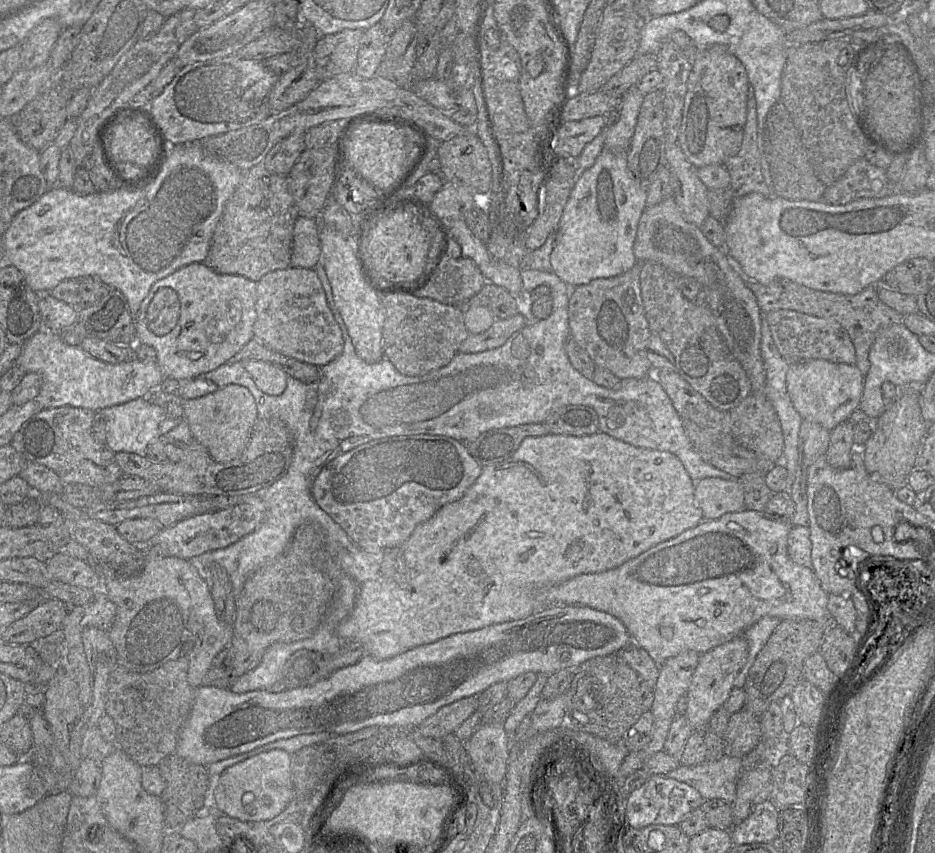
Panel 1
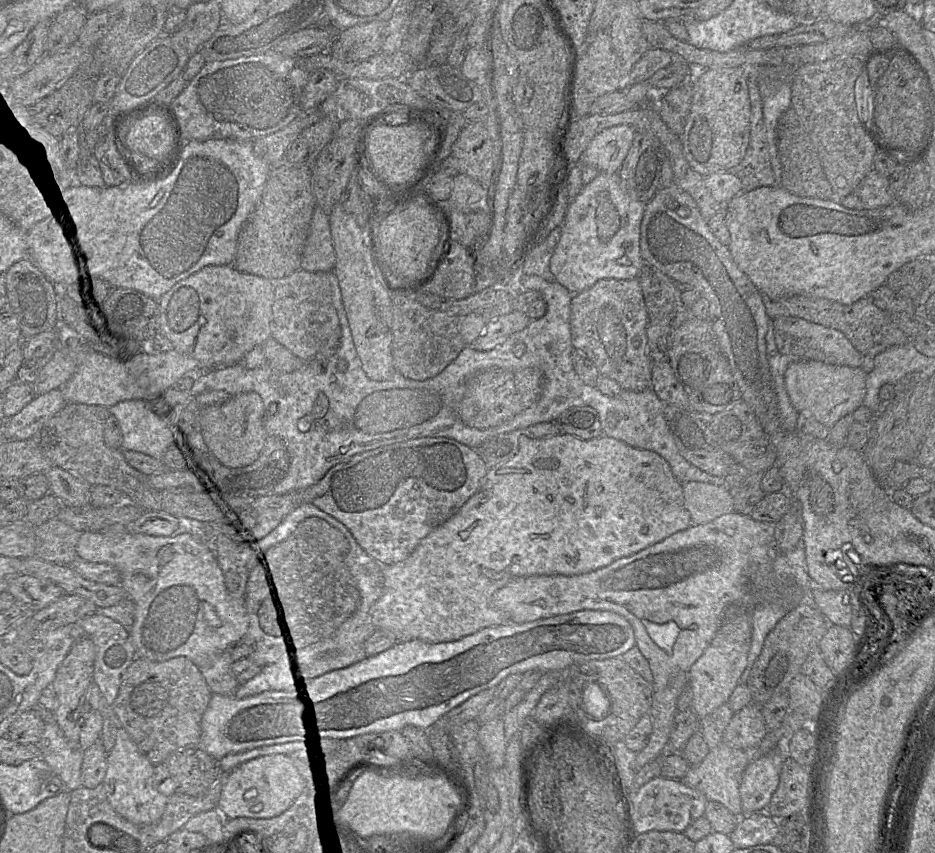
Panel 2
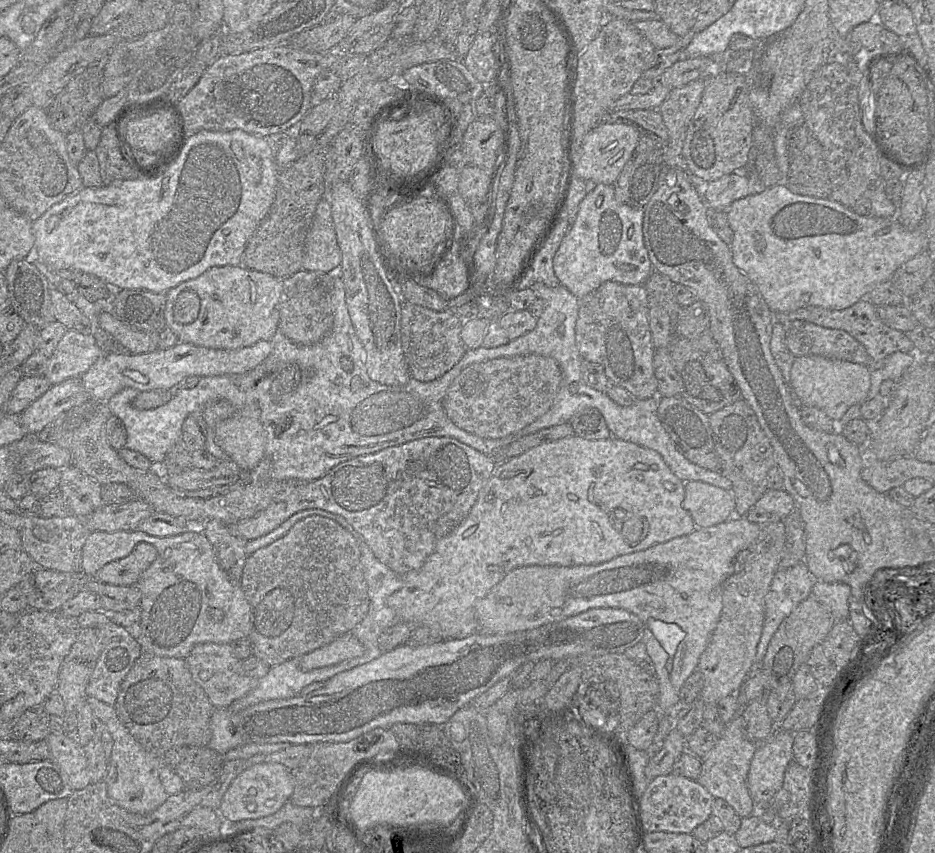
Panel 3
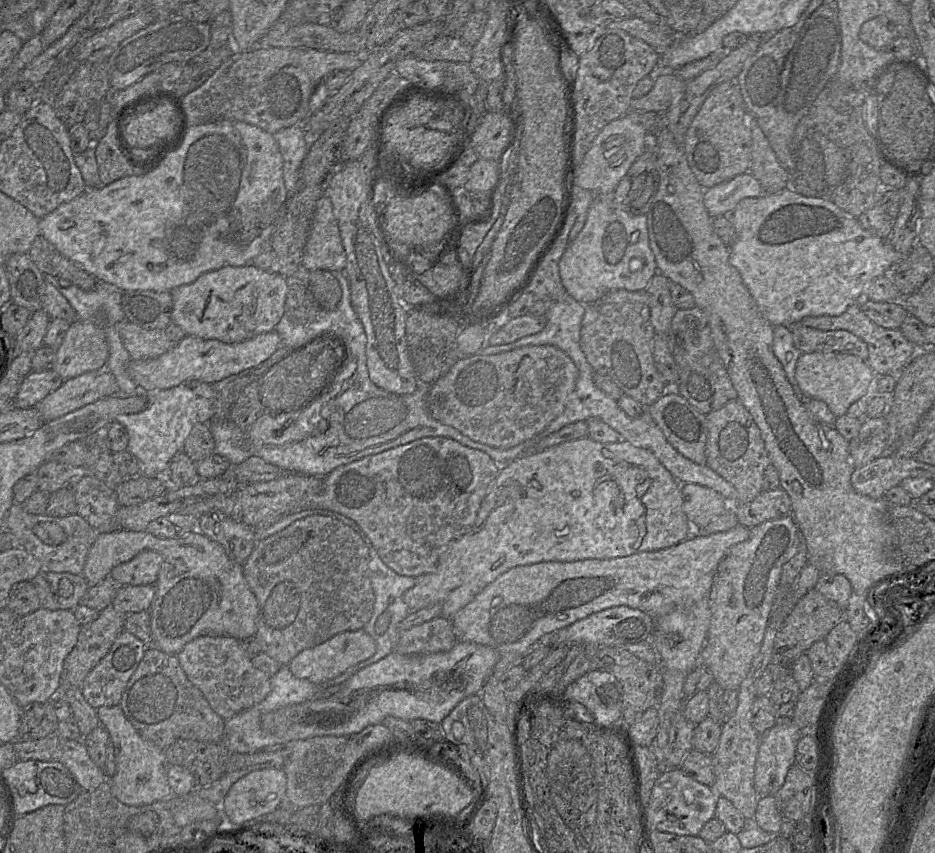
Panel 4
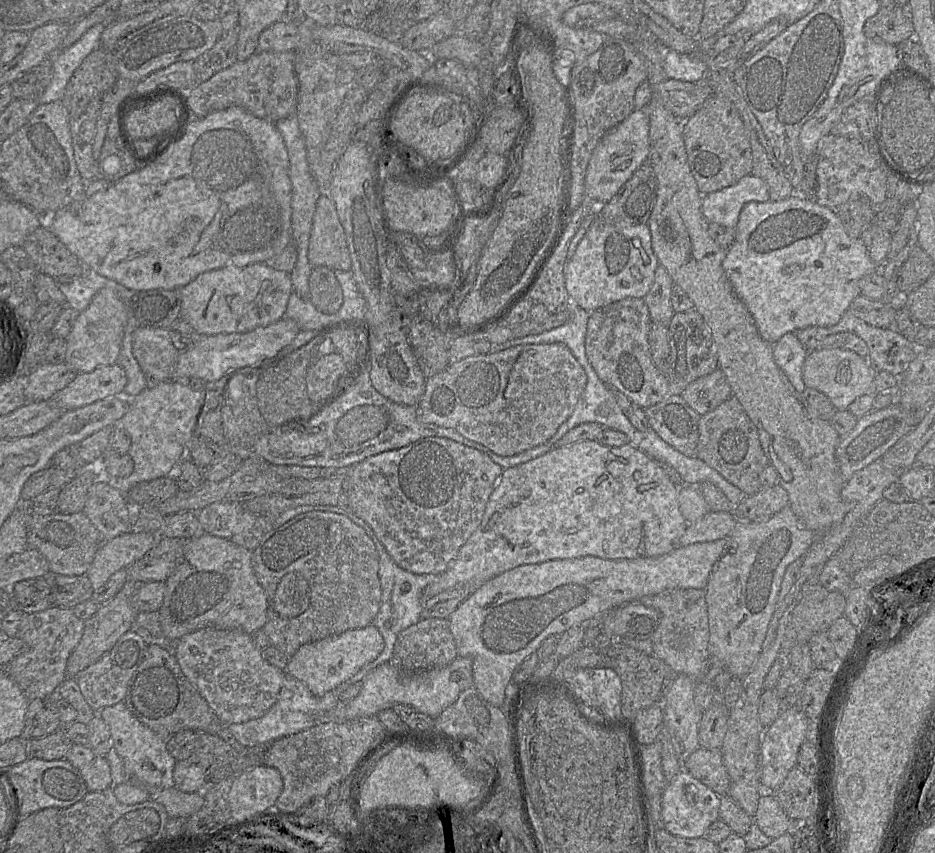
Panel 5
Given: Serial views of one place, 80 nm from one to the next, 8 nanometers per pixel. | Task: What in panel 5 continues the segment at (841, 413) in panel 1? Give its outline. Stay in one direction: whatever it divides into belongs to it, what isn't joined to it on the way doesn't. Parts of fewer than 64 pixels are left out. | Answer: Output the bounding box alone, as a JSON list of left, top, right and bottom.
[803,348,877,410]

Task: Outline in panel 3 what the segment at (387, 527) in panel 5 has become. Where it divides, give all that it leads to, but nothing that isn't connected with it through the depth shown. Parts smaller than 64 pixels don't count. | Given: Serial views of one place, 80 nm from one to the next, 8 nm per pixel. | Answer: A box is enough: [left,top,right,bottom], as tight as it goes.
[231,437,496,574]

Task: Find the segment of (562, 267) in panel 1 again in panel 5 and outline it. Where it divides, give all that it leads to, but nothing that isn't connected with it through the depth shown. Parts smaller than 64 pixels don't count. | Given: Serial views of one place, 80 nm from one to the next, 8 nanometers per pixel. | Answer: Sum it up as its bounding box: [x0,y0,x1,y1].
[564,217,658,312]

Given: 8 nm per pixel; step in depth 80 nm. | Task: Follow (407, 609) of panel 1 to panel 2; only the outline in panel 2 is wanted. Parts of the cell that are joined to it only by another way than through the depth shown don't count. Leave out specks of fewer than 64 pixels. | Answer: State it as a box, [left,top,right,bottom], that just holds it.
[372,434,692,642]

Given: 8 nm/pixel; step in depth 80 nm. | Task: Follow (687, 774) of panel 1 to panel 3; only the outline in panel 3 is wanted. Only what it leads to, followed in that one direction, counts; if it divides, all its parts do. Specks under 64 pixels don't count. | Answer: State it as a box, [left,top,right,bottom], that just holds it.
[696,712,758,817]

